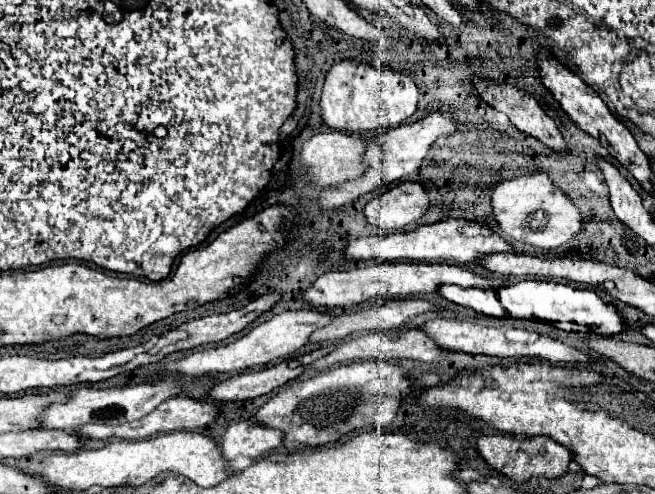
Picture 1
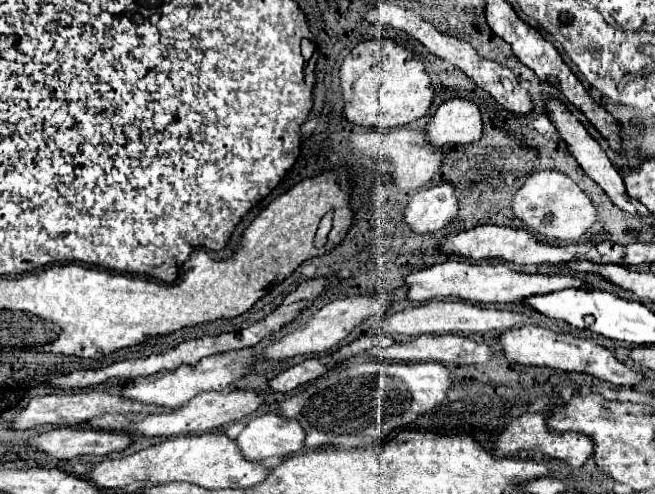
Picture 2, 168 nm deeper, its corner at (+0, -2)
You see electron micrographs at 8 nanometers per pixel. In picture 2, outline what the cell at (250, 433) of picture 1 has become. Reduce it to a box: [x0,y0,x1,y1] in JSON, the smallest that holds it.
[235,413,305,461]

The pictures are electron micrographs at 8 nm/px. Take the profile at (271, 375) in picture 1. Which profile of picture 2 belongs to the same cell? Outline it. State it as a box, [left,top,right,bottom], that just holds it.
[269,359,331,393]

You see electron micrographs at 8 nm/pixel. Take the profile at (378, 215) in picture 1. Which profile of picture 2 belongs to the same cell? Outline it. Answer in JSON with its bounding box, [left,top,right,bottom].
[403,183,457,233]

